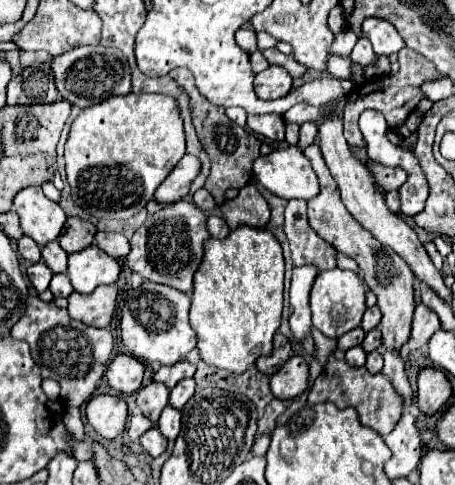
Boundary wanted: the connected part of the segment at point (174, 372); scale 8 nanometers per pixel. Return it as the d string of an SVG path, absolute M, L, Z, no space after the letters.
M183 359L183 361L179 361L179 363L171 365L171 367L161 367L161 369L155 373L153 379L159 381L159 383L163 383L163 385L167 385L167 387L171 389L171 387L175 387L175 383L179 383L181 379L193 377L193 373L195 373L195 365L191 365L187 359Z

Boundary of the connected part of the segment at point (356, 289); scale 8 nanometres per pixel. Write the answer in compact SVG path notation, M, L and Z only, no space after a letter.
M321 271L313 283L309 305L313 313L313 327L327 337L341 337L343 333L359 327L365 313L365 289L353 271Z

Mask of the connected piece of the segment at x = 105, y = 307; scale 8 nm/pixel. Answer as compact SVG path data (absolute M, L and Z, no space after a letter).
M99 285L93 293L81 295L71 293L69 297L69 317L83 321L91 327L109 327L111 317L115 313L115 299L117 299L117 287L115 285Z

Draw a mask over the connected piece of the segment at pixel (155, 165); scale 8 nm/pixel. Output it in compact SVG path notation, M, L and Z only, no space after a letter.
M129 93L105 99L97 105L83 109L71 125L69 139L65 143L64 158L67 183L71 187L71 199L97 219L129 219L139 213L147 201L153 199L155 189L171 173L177 161L185 155L183 121L175 107L175 99L169 95L153 93Z

